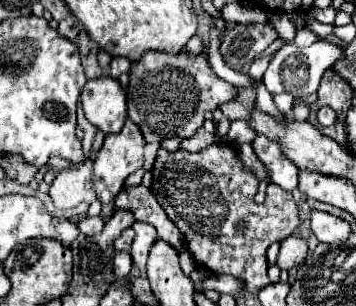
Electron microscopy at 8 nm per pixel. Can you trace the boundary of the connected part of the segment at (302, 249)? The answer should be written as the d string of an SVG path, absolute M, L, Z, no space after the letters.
M296 234L288 236L282 246L280 246L280 254L278 254L278 266L282 270L290 270L294 266L298 266L308 254L308 242Z

